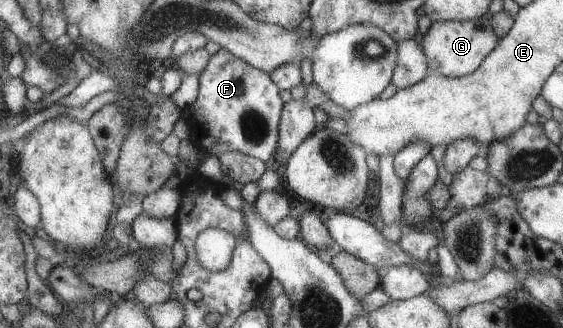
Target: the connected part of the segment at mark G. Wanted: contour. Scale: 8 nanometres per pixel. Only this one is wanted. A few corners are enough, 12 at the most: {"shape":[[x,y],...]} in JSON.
{"shape":[[490,18],[435,21],[421,46],[429,70],[471,74],[497,46]]}

